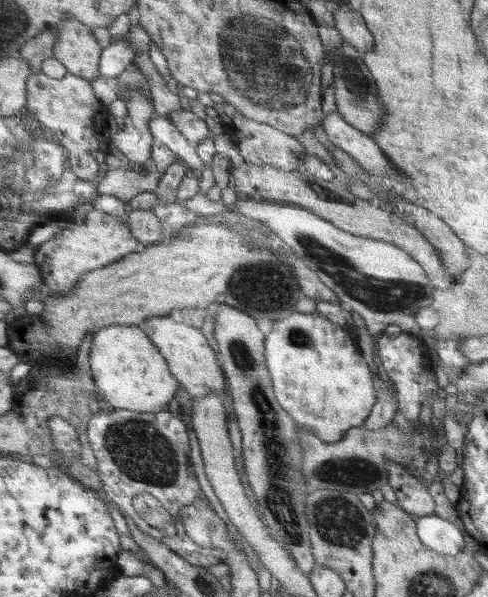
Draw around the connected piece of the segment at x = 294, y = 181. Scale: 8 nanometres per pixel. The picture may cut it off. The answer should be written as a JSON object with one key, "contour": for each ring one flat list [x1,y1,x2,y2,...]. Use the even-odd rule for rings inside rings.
{"contour":[[243,162,241,165,231,166,229,171,232,186,240,196,253,196,291,204,318,215,343,231,395,244,421,264,435,290,446,290,453,285,453,279,443,267,440,253,421,235,418,228,403,221,389,209,355,198,340,183,323,178,317,179,305,170,283,171,271,164,255,165]]}

